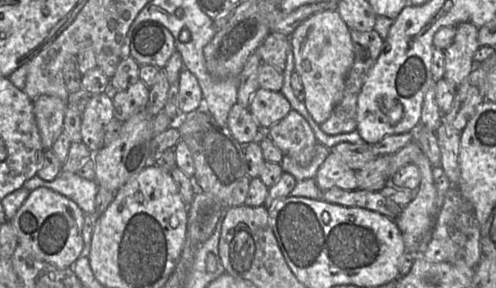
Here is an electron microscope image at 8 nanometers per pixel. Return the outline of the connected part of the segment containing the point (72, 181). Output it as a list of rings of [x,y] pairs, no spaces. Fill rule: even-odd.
[[[61,171],[51,181],[35,176],[27,180],[21,189],[48,188],[74,201],[86,215],[94,216],[96,214],[95,201],[98,186],[96,181]]]

